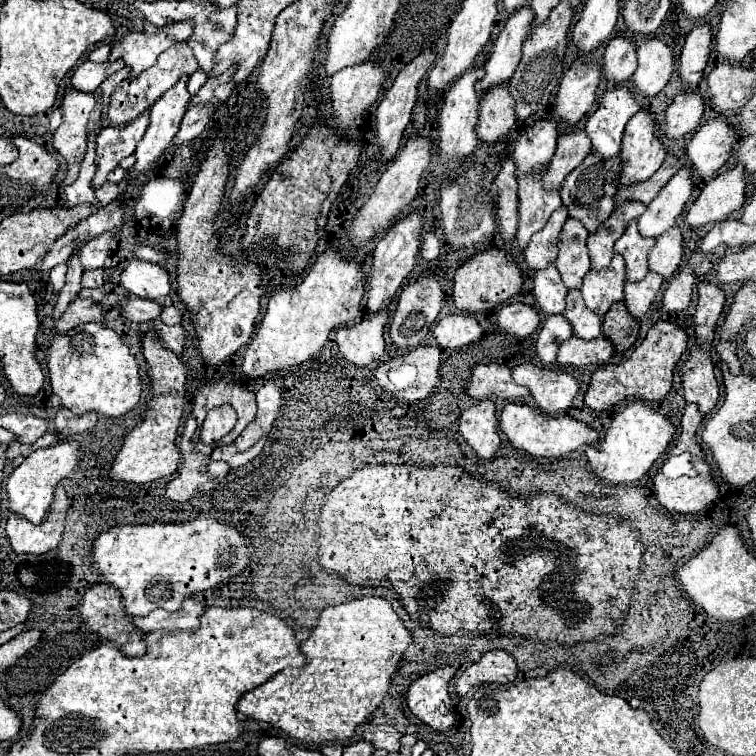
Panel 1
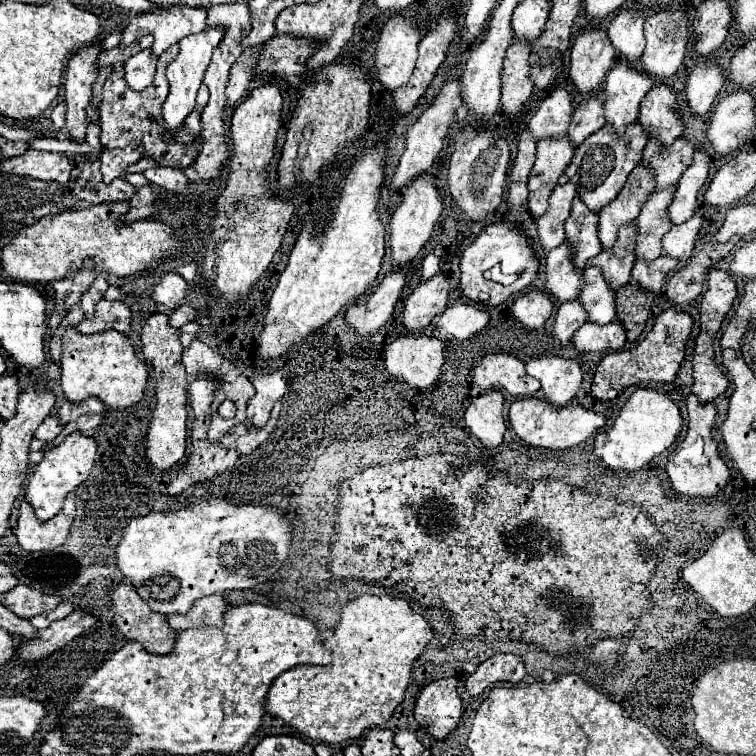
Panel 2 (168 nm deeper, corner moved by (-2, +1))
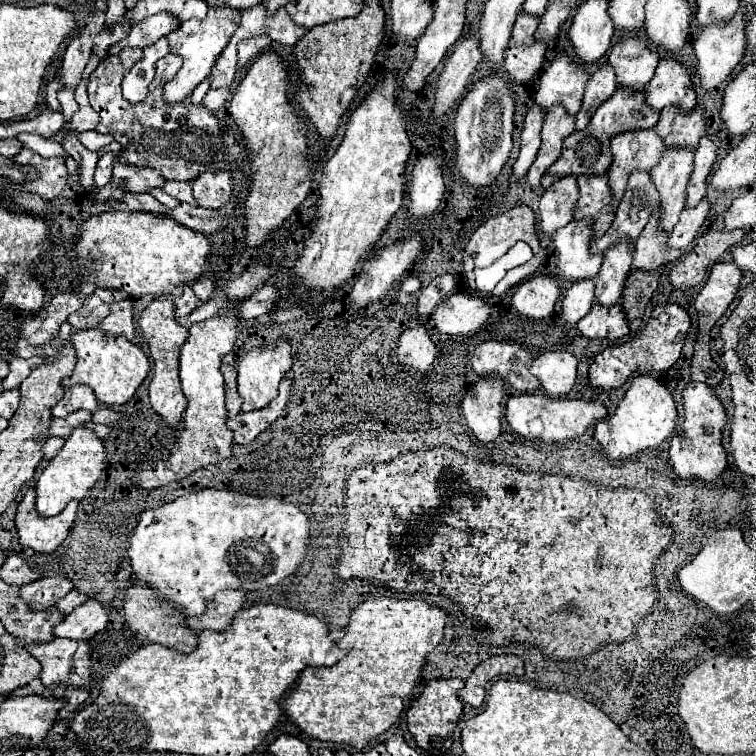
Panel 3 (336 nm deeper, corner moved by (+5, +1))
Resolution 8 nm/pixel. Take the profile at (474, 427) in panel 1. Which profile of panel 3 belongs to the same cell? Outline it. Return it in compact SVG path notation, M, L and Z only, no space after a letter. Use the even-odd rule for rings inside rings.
M485 377L461 395L465 429L469 429L481 445L491 445L501 435L503 395L503 381L499 377Z

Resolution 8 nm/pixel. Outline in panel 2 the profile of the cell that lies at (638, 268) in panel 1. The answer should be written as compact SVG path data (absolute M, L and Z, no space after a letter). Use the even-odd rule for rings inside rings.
M674 185L668 189L652 191L648 201L642 205L642 211L634 225L638 227L636 237L636 257L652 261L662 255L662 237L670 231L672 223L668 219L668 205L674 197Z

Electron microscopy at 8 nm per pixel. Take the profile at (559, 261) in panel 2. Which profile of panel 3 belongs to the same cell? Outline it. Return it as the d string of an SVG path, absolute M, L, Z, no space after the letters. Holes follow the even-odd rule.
M591 219L571 221L559 229L553 237L553 257L557 265L557 277L567 283L577 283L593 279L599 273L601 255L589 253L591 239Z

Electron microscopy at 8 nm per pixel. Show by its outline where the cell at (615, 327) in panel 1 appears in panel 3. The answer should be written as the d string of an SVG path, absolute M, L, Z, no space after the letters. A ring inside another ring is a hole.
M655 269L651 273L647 271L633 271L623 287L621 293L621 307L625 311L625 317L629 321L629 329L635 333L641 325L645 307L653 295L653 291L657 289L657 281L659 281L661 269Z

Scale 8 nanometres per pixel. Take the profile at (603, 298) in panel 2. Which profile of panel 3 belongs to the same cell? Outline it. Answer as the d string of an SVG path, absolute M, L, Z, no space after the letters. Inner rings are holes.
M621 241L613 249L603 253L601 271L597 273L595 281L595 303L603 307L611 307L619 301L625 277L631 273L631 255L633 245Z

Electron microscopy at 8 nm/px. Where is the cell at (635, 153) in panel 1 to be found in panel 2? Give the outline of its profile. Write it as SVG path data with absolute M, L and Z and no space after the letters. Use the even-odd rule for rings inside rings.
M656 83L640 105L640 125L664 145L672 145L684 131L684 119L676 111L678 95L666 83Z

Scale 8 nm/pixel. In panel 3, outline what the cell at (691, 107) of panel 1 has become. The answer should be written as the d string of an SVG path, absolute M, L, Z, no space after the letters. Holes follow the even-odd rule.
M737 11L735 17L725 23L725 25L709 25L707 29L703 29L695 43L693 43L693 51L695 51L695 75L699 77L699 87L703 91L713 91L717 89L733 71L733 67L741 61L743 49L747 45L747 35L745 35L745 11Z

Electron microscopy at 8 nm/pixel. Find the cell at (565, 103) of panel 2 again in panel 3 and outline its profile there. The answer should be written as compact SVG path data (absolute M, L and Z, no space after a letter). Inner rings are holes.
M557 55L551 67L541 75L535 103L543 109L543 113L559 103L569 115L575 115L581 109L587 79L589 73L583 65L573 63L567 55Z

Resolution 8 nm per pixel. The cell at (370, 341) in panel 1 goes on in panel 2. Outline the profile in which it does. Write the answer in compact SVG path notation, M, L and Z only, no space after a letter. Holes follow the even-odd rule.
M390 271L368 293L364 293L354 305L348 307L346 323L360 335L374 335L394 313L394 305L400 299L404 287L404 271Z

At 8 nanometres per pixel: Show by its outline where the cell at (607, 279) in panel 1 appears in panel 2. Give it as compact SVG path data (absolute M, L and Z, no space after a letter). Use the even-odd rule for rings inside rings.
M626 223L618 231L614 247L592 257L588 265L600 267L610 287L620 289L630 281L630 271L634 261L636 261L636 227L632 223Z

